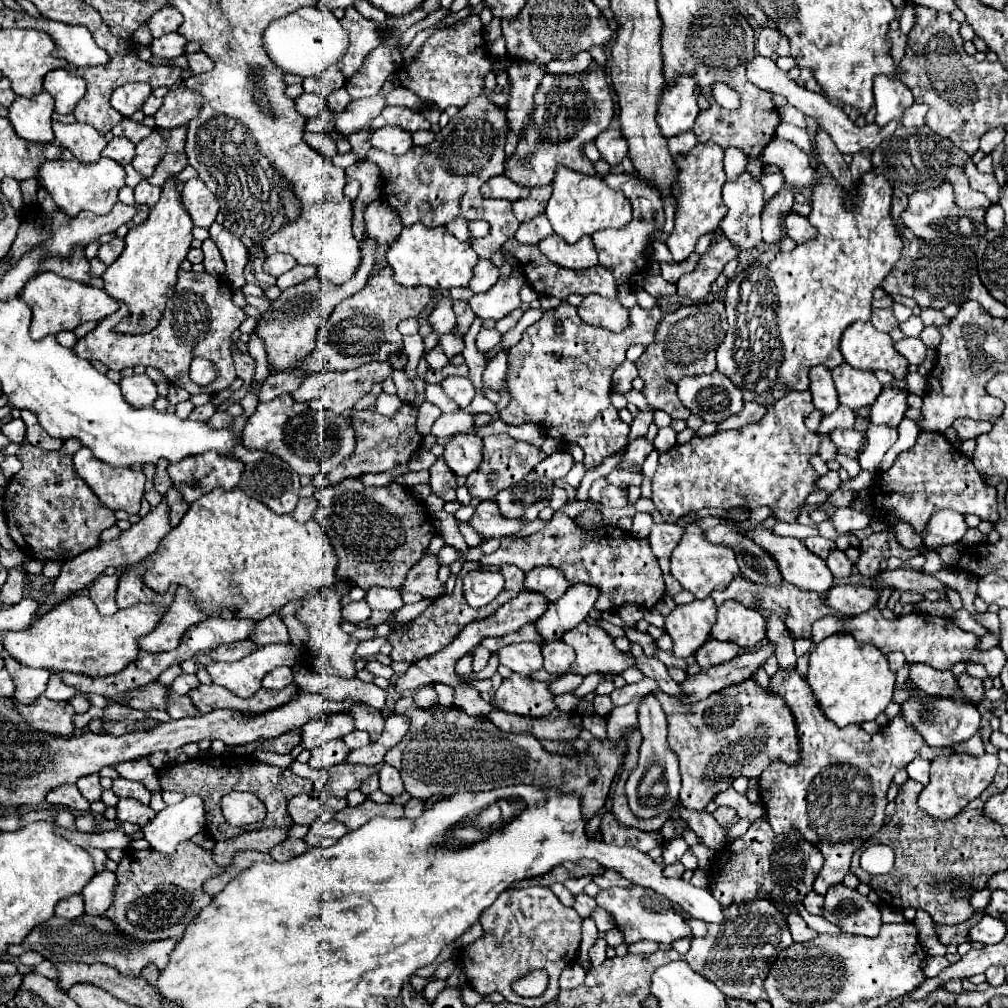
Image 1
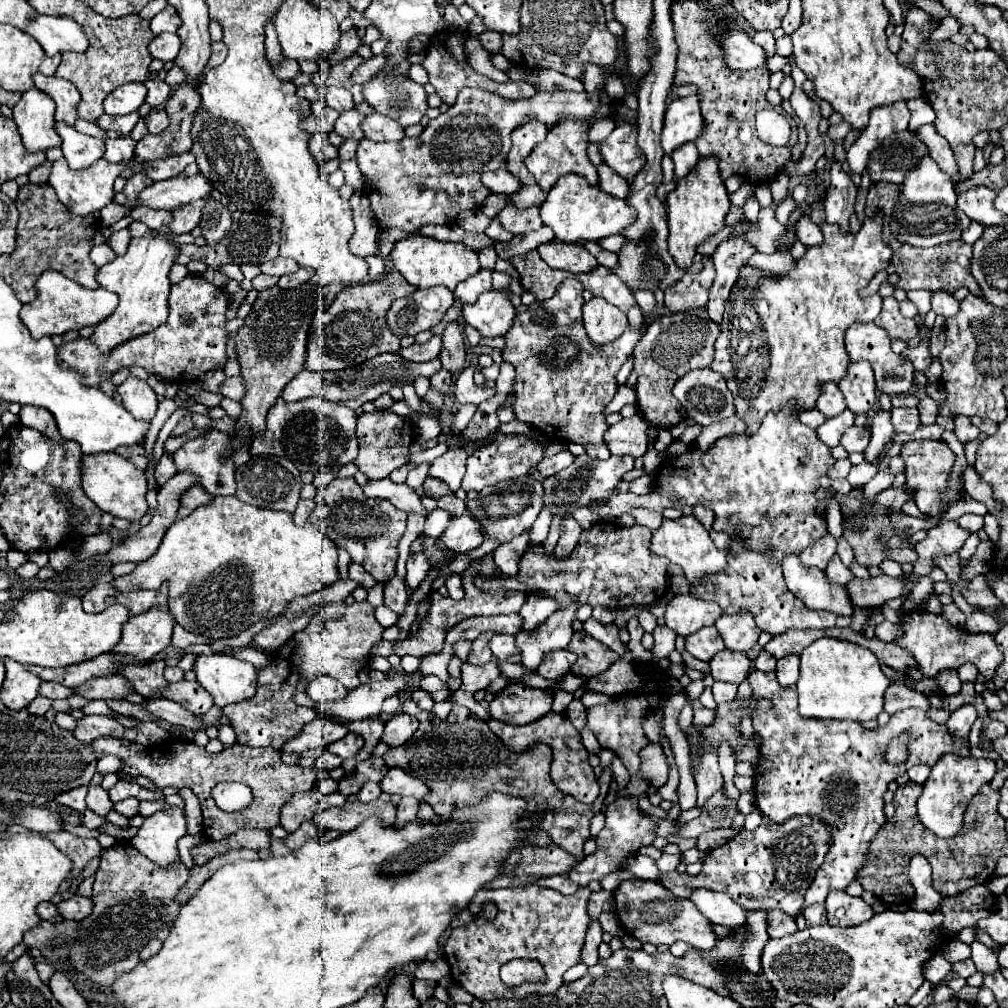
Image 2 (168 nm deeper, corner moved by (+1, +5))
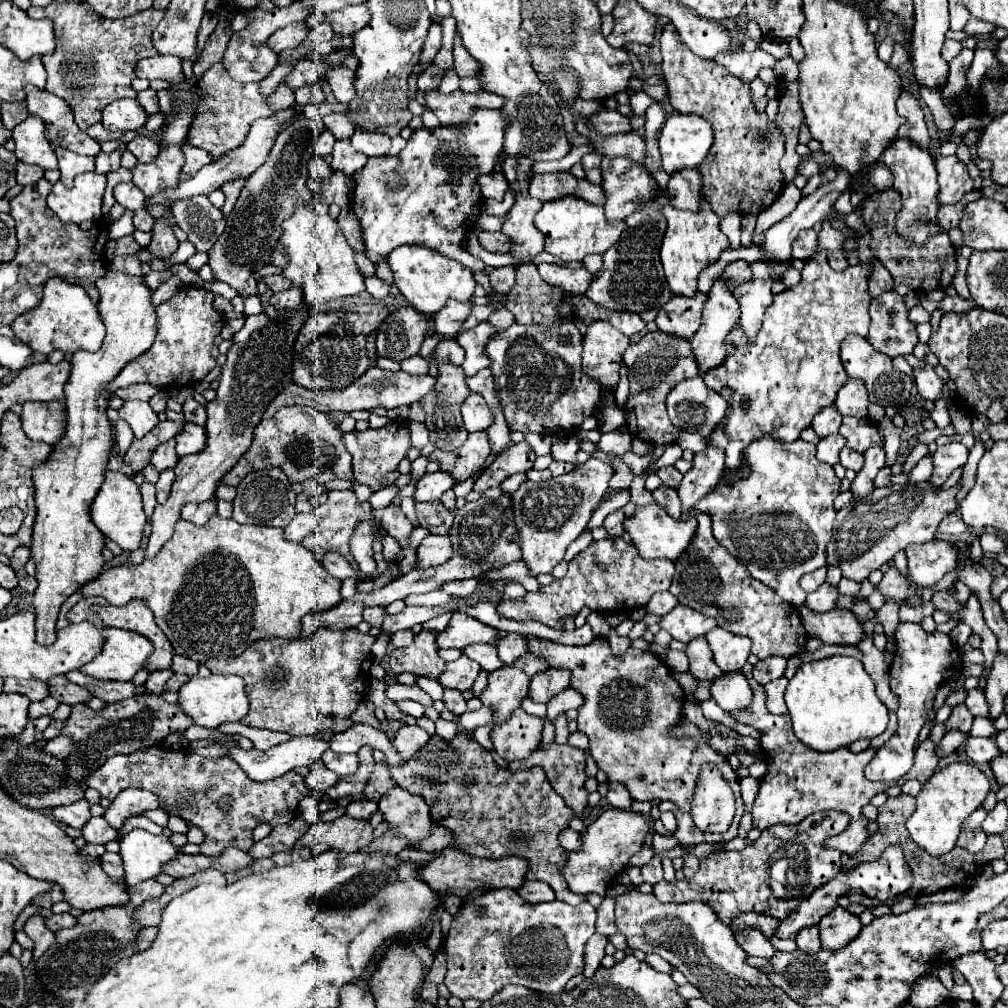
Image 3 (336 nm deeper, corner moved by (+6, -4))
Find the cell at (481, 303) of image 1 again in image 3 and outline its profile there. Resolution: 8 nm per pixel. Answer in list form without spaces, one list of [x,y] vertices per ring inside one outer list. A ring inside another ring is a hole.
[[[487,321],[472,329],[462,329],[457,335],[457,343],[465,349],[465,375],[475,375],[479,369],[489,367],[489,357],[485,355],[485,347],[495,333],[481,333],[481,326],[489,326]]]

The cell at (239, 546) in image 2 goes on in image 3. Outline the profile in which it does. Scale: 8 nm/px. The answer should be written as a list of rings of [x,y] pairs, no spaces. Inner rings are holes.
[[[213,515],[209,523],[201,527],[179,519],[171,539],[153,559],[141,565],[111,567],[81,591],[85,597],[105,597],[111,605],[127,605],[131,599],[143,599],[177,655],[207,661],[213,657],[237,657],[265,635],[297,639],[299,621],[309,613],[335,607],[341,601],[339,589],[341,581],[331,577],[303,543],[287,541],[281,527],[241,525],[233,519]]]

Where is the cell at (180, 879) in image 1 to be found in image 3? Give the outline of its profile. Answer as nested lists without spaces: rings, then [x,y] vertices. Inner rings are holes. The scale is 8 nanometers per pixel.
[[[105,853],[101,857],[101,867],[109,875],[111,881],[119,883],[125,887],[129,893],[129,903],[121,907],[103,907],[95,911],[87,911],[77,919],[77,925],[71,929],[61,929],[57,931],[57,943],[51,945],[41,959],[37,959],[35,969],[39,975],[41,985],[55,993],[63,1001],[75,1001],[75,999],[85,999],[89,989],[121,959],[133,957],[137,953],[137,939],[139,933],[133,929],[135,923],[135,909],[141,907],[147,899],[161,897],[165,893],[165,885],[159,881],[147,881],[137,887],[129,887],[125,883],[125,867],[119,857],[119,853]]]

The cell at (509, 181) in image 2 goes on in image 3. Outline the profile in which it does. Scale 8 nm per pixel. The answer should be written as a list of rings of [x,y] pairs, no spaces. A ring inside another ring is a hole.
[[[493,171],[493,173],[487,173],[487,175],[481,175],[477,179],[479,187],[481,187],[481,195],[483,197],[491,197],[491,199],[497,199],[501,201],[509,189],[509,183],[505,179],[505,175],[501,171]]]

